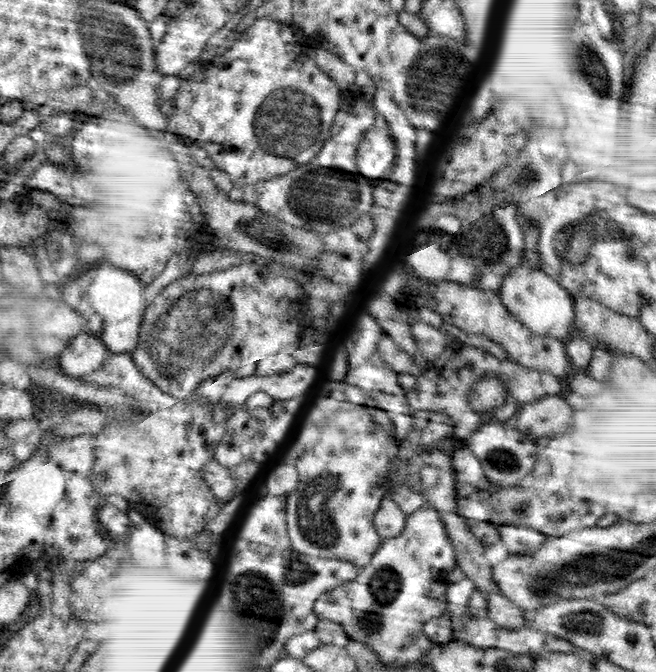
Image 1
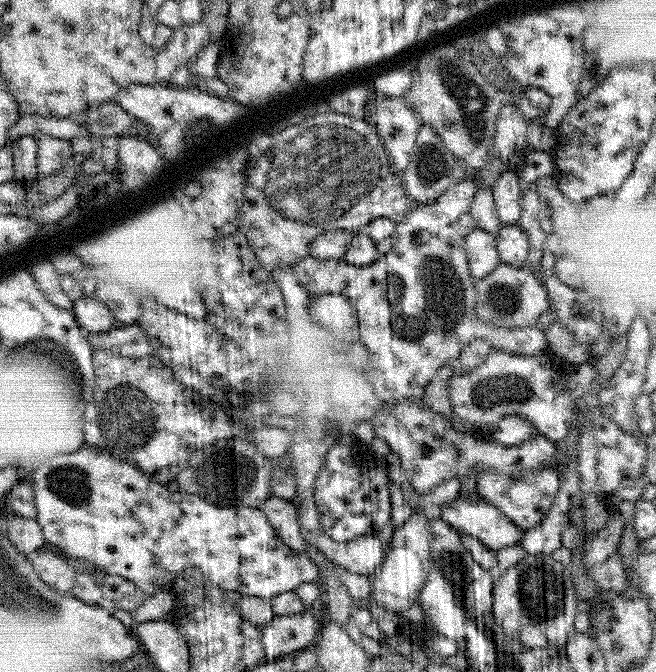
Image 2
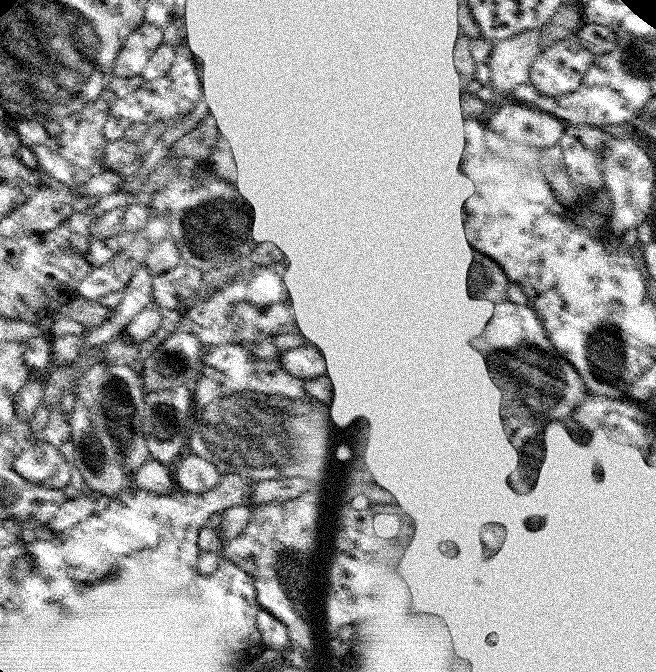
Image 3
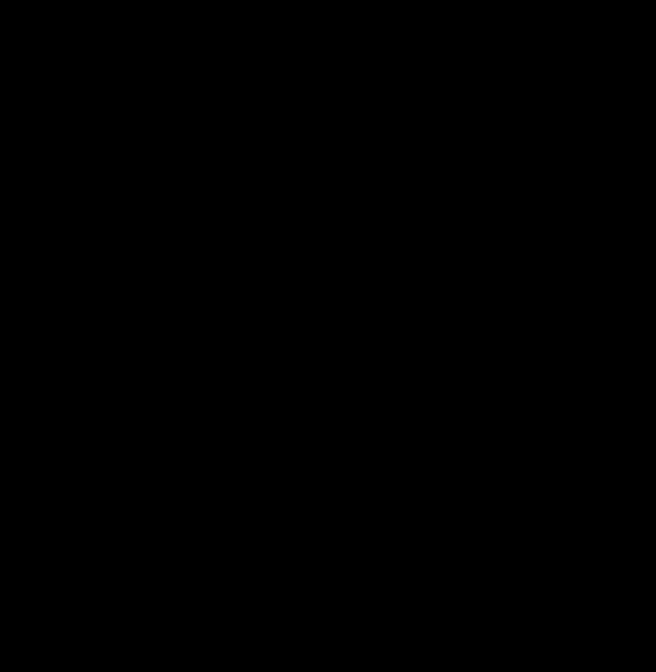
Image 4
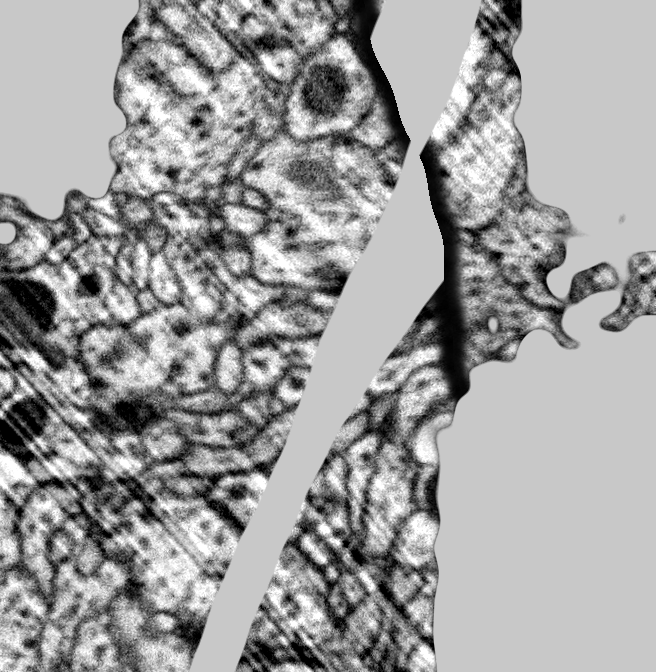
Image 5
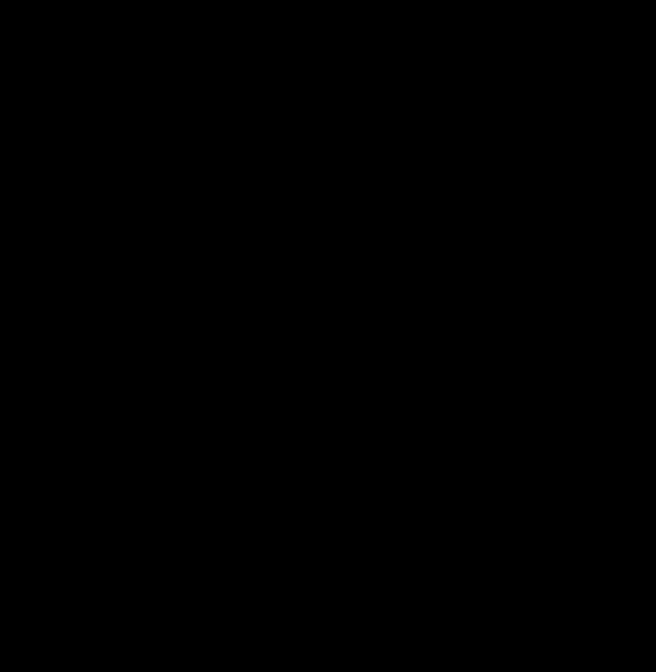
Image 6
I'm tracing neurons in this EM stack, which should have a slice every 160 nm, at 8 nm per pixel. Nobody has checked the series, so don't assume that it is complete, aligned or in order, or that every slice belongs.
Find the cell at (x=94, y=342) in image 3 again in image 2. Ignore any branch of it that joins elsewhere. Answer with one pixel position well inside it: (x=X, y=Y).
(x=507, y=193)

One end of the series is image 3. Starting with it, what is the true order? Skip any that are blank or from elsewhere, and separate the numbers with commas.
3, 2, 1, 5

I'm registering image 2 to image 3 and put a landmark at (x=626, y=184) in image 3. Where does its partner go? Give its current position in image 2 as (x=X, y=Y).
(x=180, y=648)

